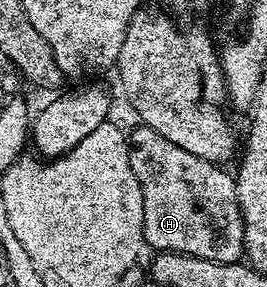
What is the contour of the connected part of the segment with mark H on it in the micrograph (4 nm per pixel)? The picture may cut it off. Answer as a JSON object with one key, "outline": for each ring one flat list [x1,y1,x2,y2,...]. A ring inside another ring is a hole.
{"outline":[[138,125,128,135,128,161,143,193,144,240,155,252,183,253,220,264,238,263,244,255,245,231,238,210,236,179,220,165,213,165,182,150,155,133,150,127]]}

